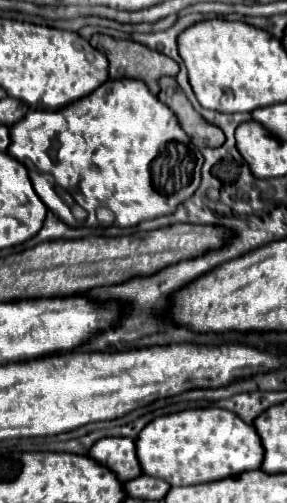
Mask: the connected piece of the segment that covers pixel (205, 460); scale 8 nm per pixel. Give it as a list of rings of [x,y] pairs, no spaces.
[[[194,408],[152,420],[136,440],[142,472],[166,480],[170,486],[192,486],[222,480],[238,472],[258,470],[264,448],[256,430],[224,408]]]

